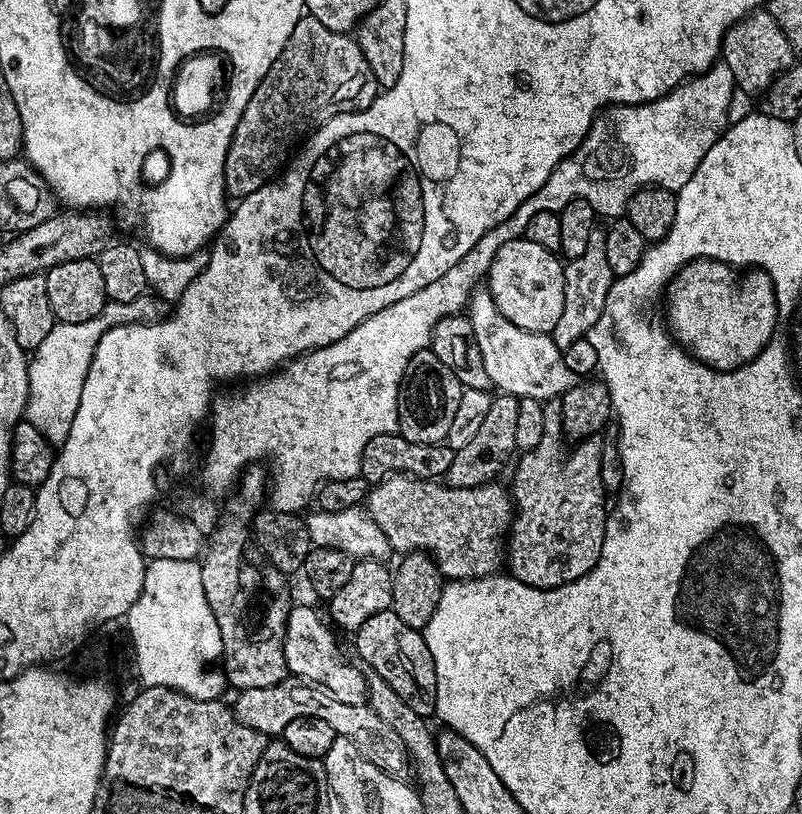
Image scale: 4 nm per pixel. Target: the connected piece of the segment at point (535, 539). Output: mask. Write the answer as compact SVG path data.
M556 410L546 411L546 430L542 430L542 438L538 442L538 446L534 446L534 450L523 453L515 461L516 473L512 476L512 484L510 483L510 495L514 505L514 519L510 525L510 535L506 540L506 564L509 564L510 575L516 580L521 580L524 584L529 584L535 588L556 588L559 584L568 584L572 580L577 580L579 576L586 575L589 570L598 562L598 558L602 554L602 542L604 541L604 522L606 519L606 507L604 508L604 499L606 493L602 486L602 446L604 445L603 435L585 436L583 440L573 443L572 453L569 454L566 449L566 440L564 437L564 428L560 425L560 414Z

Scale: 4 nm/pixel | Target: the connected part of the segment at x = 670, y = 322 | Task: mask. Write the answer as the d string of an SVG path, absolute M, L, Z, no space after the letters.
M692 260L685 268L681 268L680 273L674 277L666 289L666 304L668 300L668 316L666 315L666 324L670 329L673 340L683 346L695 360L700 360L703 364L708 364L720 372L728 372L732 368L738 368L742 364L749 364L766 345L773 343L776 332L776 320L778 313L776 311L776 291L772 285L772 279L766 273L759 270L745 271L745 276L736 277L737 269L731 264L723 264L720 260Z

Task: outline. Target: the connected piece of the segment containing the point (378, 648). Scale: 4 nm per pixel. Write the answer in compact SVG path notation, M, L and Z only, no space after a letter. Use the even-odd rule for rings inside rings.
M391 610L374 614L374 618L366 618L362 626L354 633L356 652L369 665L371 671L379 674L384 681L414 710L414 714L425 718L431 717L436 710L436 691L438 678L434 674L434 658L430 654L430 646L426 646L423 631L406 626L398 614Z

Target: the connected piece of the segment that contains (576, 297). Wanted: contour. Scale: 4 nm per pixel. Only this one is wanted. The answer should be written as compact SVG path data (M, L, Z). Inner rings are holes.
M597 226L590 234L590 242L586 246L586 254L567 261L564 264L564 301L562 315L558 317L558 326L550 333L553 342L564 349L573 342L585 339L589 330L602 315L602 306L606 306L606 294L610 294L610 286L614 279L610 266L606 263L605 229Z

